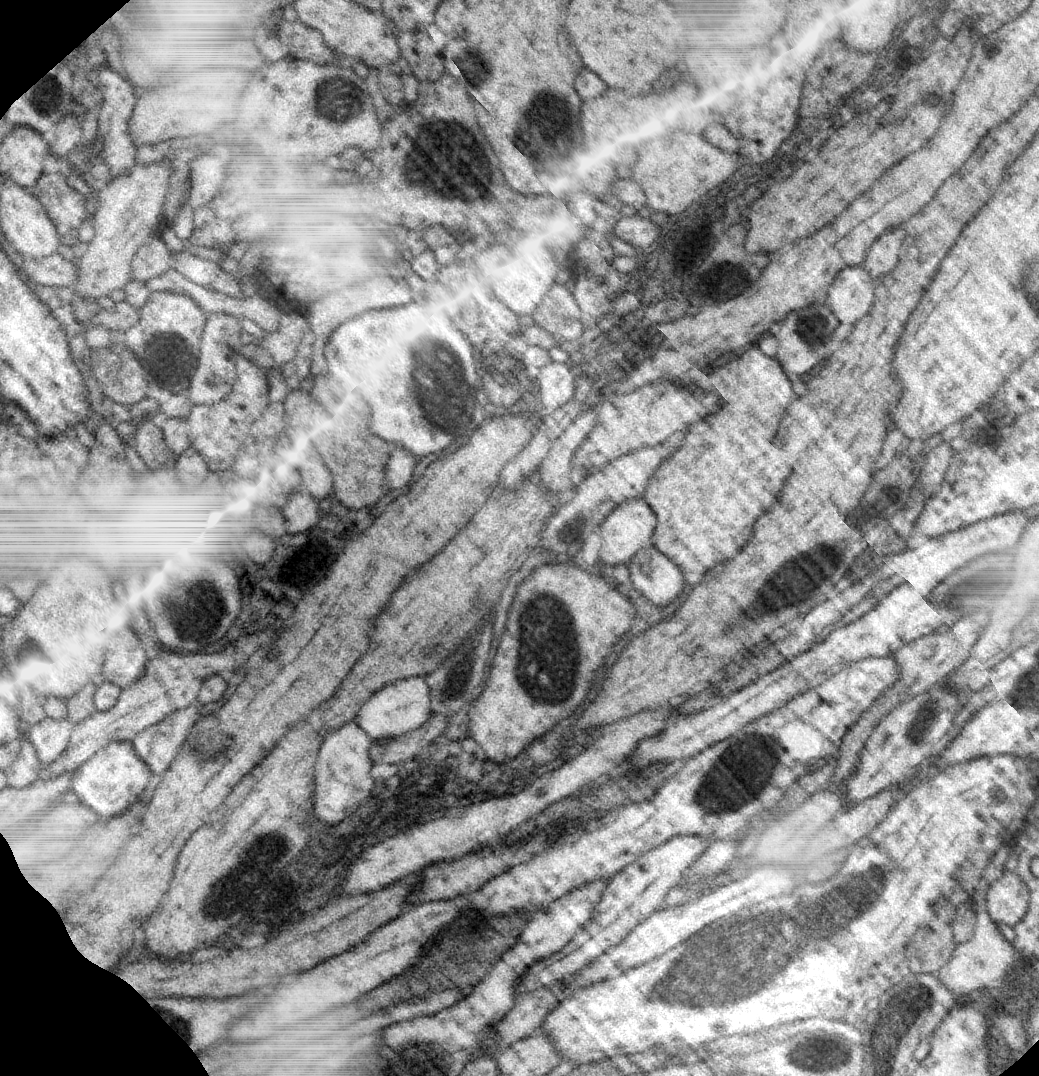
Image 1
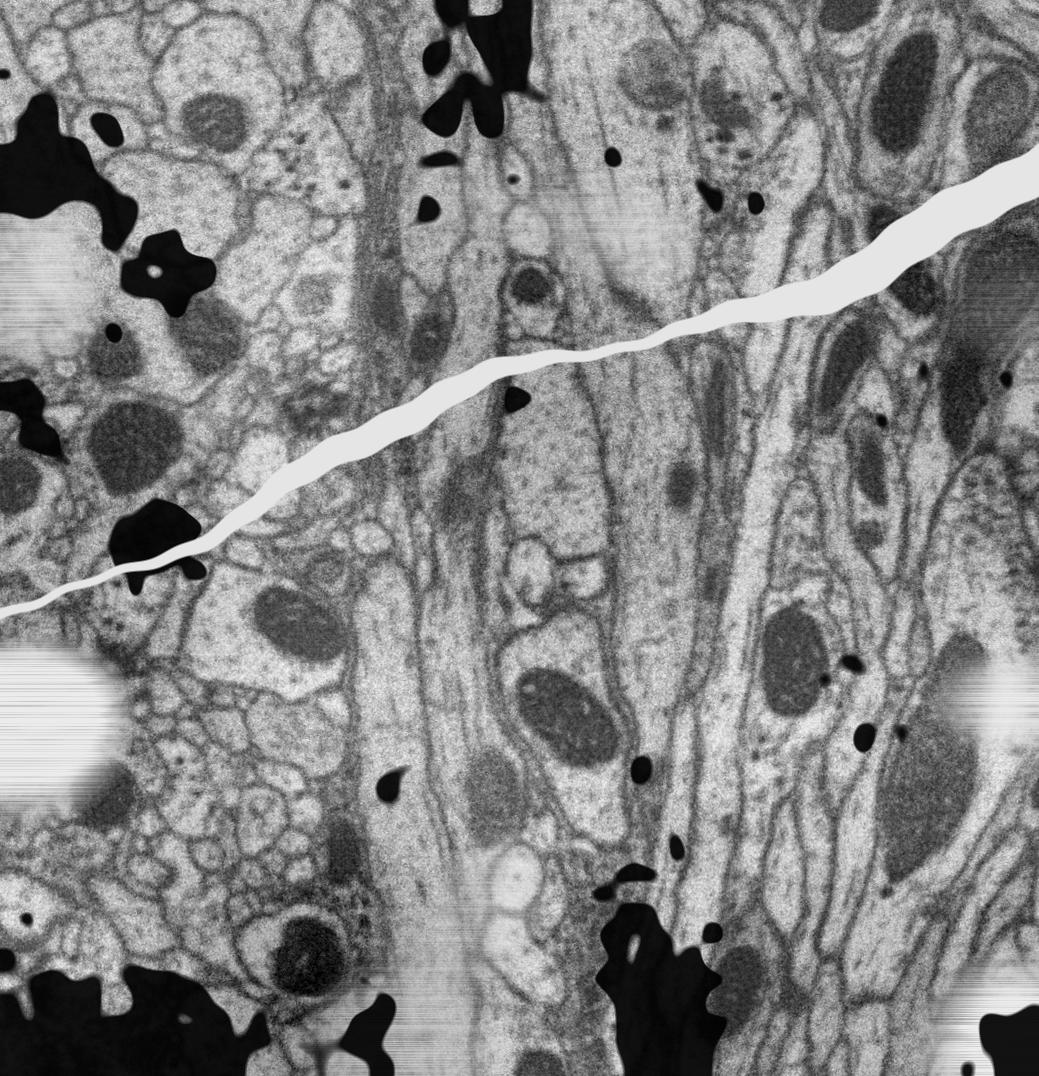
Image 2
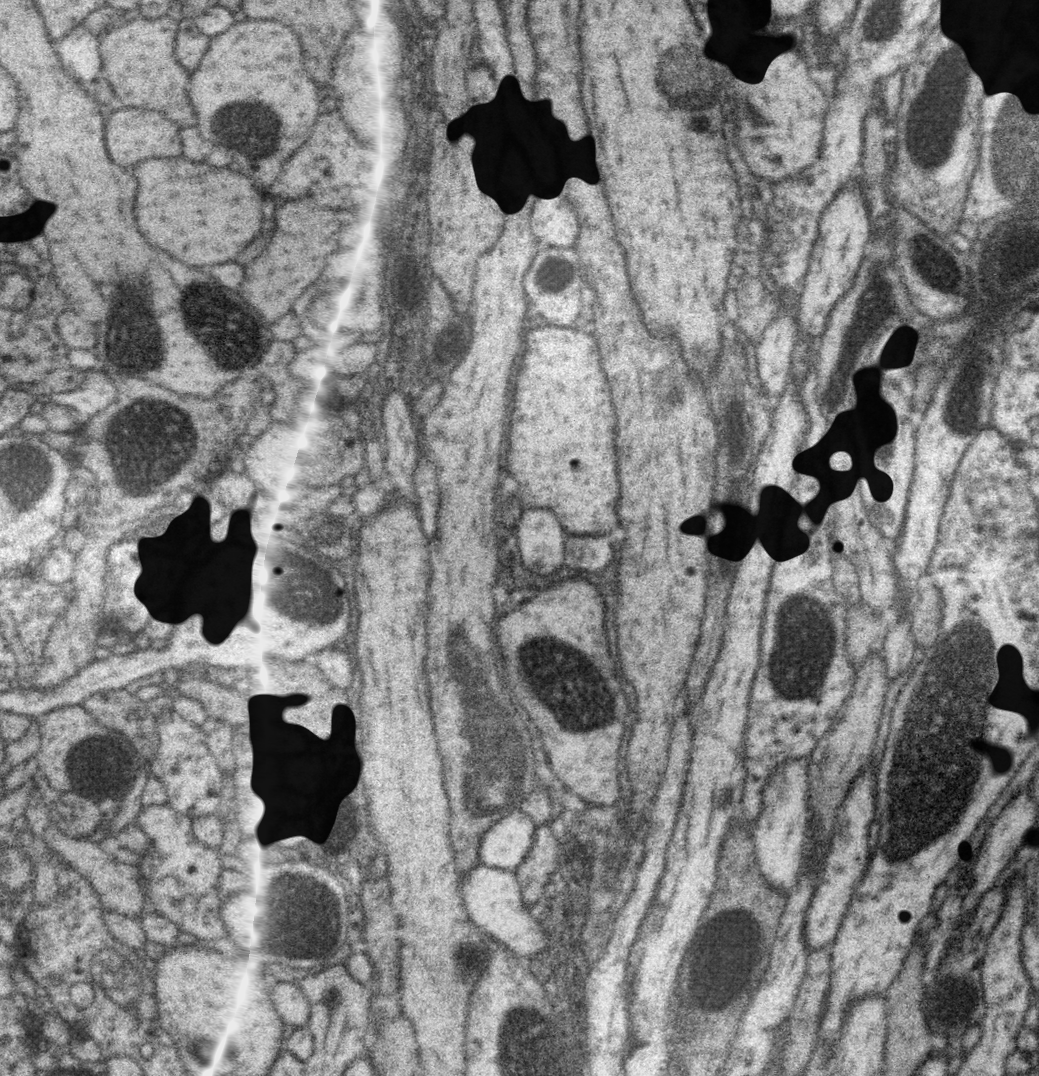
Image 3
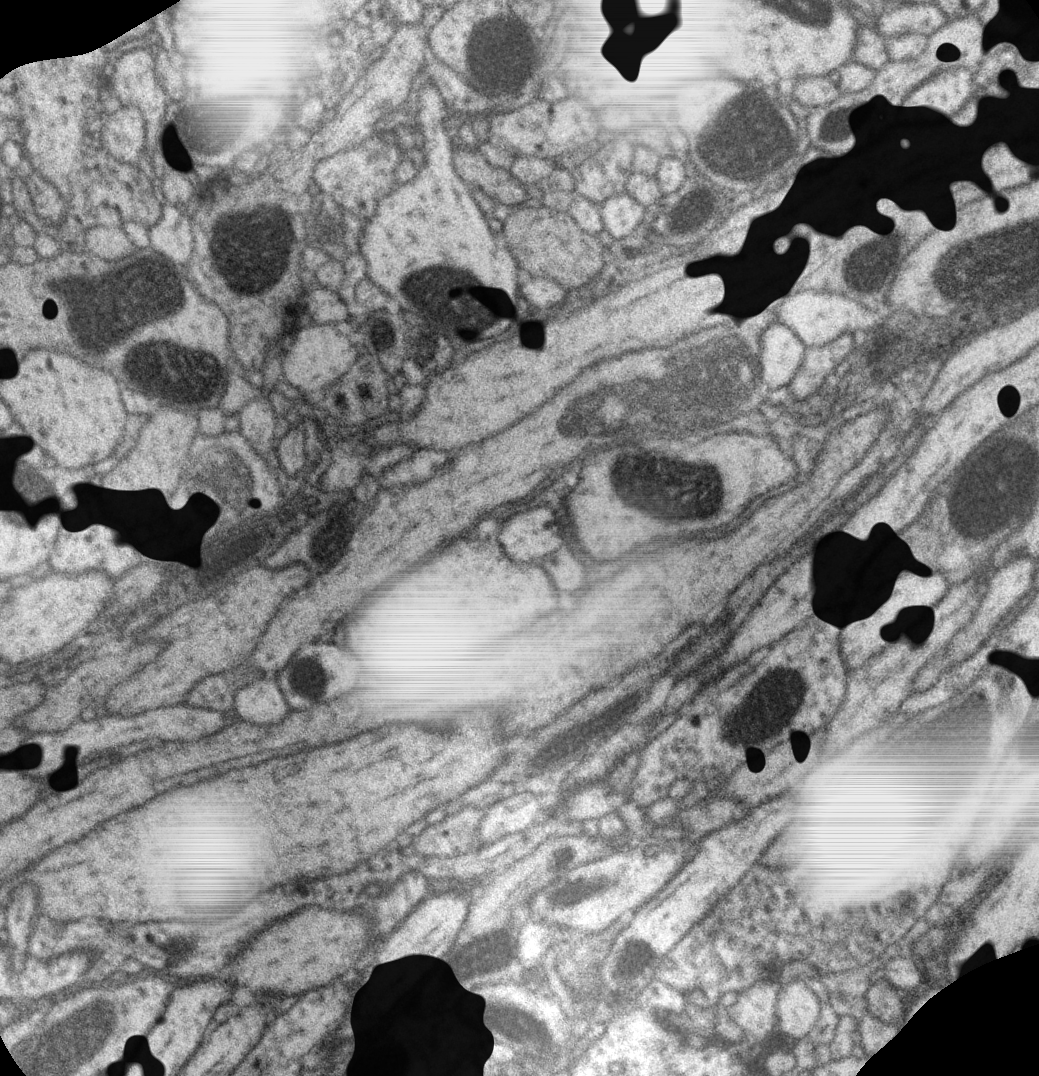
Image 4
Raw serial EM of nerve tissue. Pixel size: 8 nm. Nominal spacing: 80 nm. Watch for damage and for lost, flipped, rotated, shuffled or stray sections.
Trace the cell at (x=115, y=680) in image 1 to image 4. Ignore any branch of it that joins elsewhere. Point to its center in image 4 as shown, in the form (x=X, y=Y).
(x=811, y=92)

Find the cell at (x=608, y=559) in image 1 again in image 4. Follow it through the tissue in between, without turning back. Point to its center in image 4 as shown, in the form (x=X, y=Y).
(x=531, y=536)

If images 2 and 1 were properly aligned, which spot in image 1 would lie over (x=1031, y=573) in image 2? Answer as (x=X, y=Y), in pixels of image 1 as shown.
(x=967, y=889)

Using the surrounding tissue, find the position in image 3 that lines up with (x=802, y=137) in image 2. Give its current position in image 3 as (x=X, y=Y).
(x=835, y=147)

